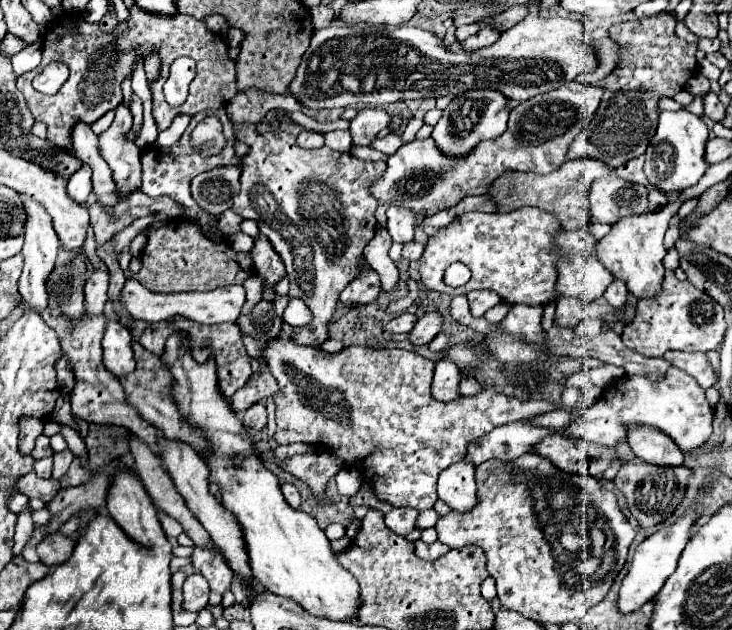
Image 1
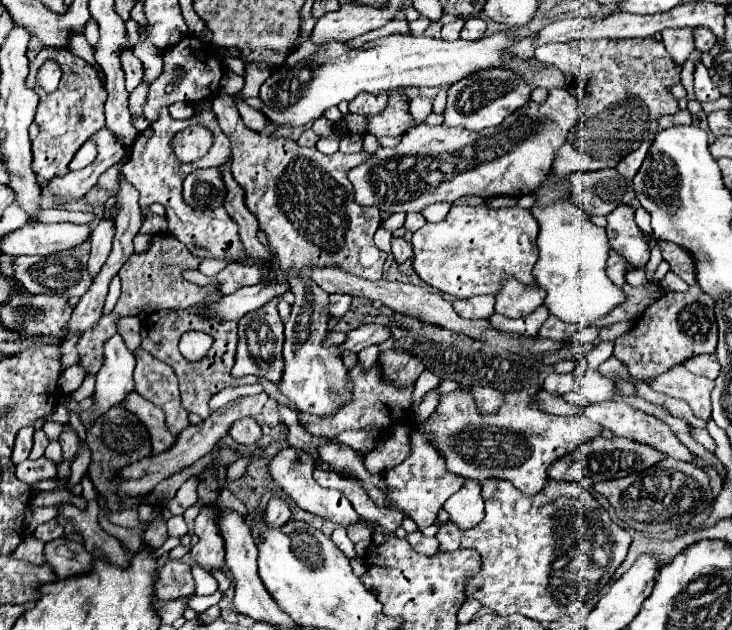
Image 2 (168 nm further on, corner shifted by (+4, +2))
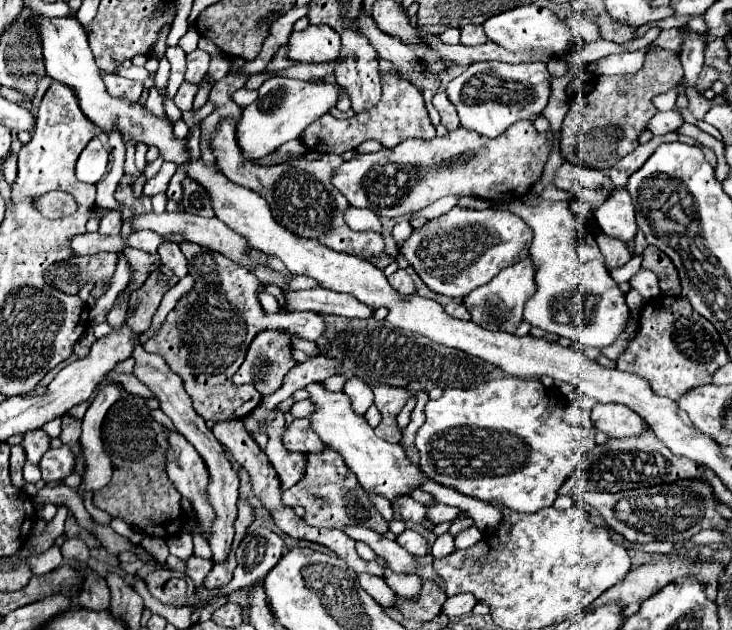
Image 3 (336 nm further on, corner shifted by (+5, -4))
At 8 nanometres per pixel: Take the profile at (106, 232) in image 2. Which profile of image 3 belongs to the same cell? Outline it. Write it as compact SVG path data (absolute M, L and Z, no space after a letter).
M109 209L101 219L99 233L103 235L119 235L121 233L121 209Z

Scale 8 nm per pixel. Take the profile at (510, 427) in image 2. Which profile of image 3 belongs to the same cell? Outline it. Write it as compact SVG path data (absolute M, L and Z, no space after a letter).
M517 377L493 379L469 389L445 389L443 395L425 405L425 423L417 431L421 471L445 487L457 489L489 505L499 505L515 513L535 513L551 507L563 481L577 469L583 455L595 447L595 429L571 427L563 420L565 399L541 381Z

